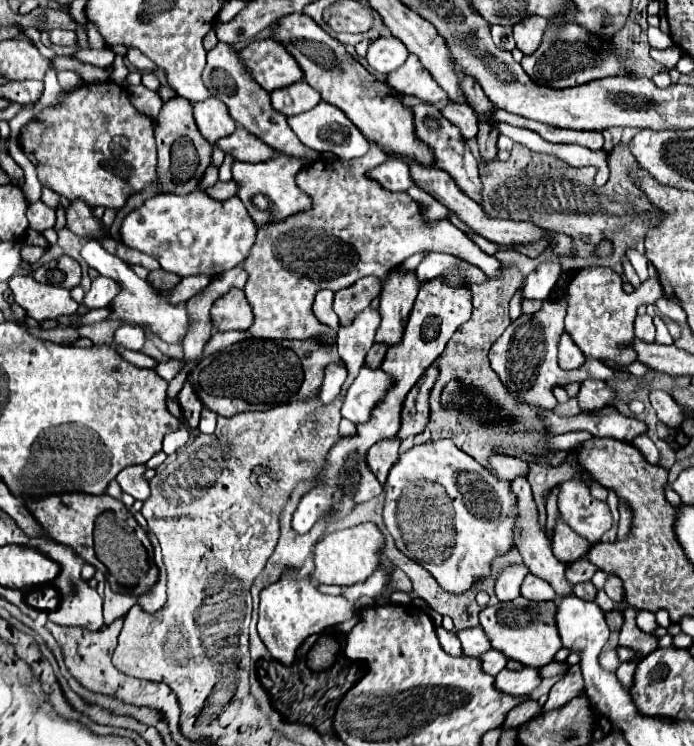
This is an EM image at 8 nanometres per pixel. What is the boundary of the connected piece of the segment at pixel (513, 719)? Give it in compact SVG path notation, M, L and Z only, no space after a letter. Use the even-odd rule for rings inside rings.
M526 699L526 701L518 703L518 705L508 713L508 717L504 719L502 729L510 729L510 727L516 729L516 727L524 725L528 719L536 717L538 713L542 713L542 707L540 707L538 703L534 703L532 699Z

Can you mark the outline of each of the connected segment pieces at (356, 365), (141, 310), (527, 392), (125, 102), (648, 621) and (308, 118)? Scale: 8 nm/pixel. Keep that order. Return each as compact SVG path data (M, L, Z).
M366 307L362 313L356 315L352 325L342 327L338 331L338 339L336 339L338 355L348 367L348 376L340 391L342 400L348 387L358 377L358 371L364 365L364 357L368 349L374 345L374 335L376 335L378 325L380 325L380 313L372 307Z
M88 241L82 251L80 251L82 259L92 267L96 269L100 275L104 277L110 277L112 281L118 283L120 291L118 295L110 301L110 315L108 315L108 321L122 321L122 323L130 323L130 325L144 325L148 327L148 331L156 337L160 337L164 343L170 343L170 345L182 345L184 337L186 337L186 331L190 327L190 315L186 311L186 303L178 303L178 305L172 305L168 299L164 299L160 295L160 291L156 291L146 279L140 279L128 263L124 263L122 259L118 259L116 255L110 255L98 241Z
M544 301L544 307L540 313L534 315L522 315L520 319L512 321L510 327L502 333L502 337L492 345L490 349L490 365L498 373L502 385L522 403L542 407L546 411L552 411L558 403L552 393L554 387L564 387L568 383L582 383L584 379L628 379L630 373L624 371L612 371L602 361L588 359L580 369L576 371L564 371L558 365L558 343L560 335L564 333L564 315L566 315L566 301Z
M112 81L84 83L74 91L62 93L58 105L40 111L20 129L18 143L36 167L36 175L44 187L52 189L60 197L66 197L68 201L80 199L88 207L122 209L132 193L138 193L146 185L154 185L156 179L154 123L132 105L128 91Z
M639 611L636 616L636 624L640 630L651 634L658 628L655 614L650 611Z
M320 101L314 109L306 113L288 117L288 125L306 147L316 149L318 153L334 153L338 159L362 157L370 149L370 143L364 141L364 135L360 133L360 129L356 129L356 125L352 125L352 121L348 121L348 117L344 117L340 109L336 109L334 105L328 105L326 101Z

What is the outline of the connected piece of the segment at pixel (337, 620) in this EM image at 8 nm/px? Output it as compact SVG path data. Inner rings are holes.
M288 571L288 573L284 573L284 577L280 581L268 585L260 593L258 635L276 661L290 665L296 657L298 647L310 635L320 635L328 629L348 621L350 617L354 617L354 607L348 601L336 599L334 595L320 593L312 579L296 581L296 573Z

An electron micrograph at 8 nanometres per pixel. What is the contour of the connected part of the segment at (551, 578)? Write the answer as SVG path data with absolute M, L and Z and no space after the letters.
M524 475L516 477L516 481L512 481L512 491L516 493L518 497L518 507L520 507L520 517L518 517L518 525L520 525L520 531L518 531L518 539L516 539L516 547L518 551L522 553L524 557L524 563L528 567L528 571L544 581L548 581L552 585L552 589L556 591L558 597L566 597L572 593L572 583L566 579L566 565L562 565L560 561L556 561L556 557L552 555L552 547L550 547L550 541L546 539L540 523L538 523L538 509L536 509L536 503L532 499L532 489L530 489L530 483Z

